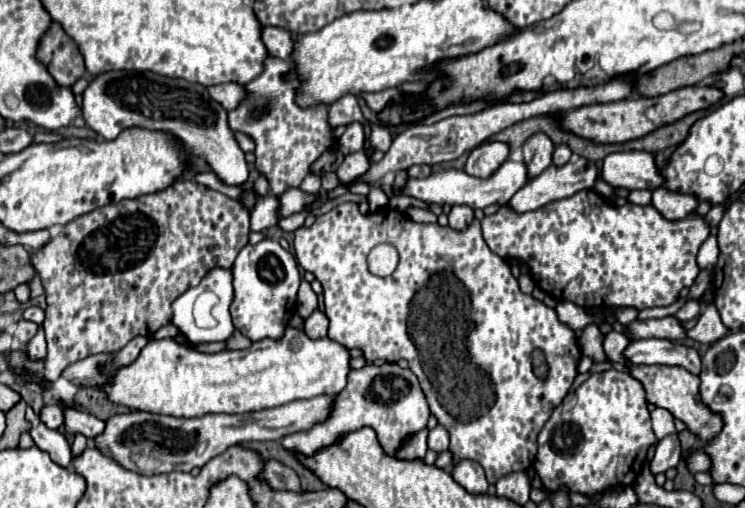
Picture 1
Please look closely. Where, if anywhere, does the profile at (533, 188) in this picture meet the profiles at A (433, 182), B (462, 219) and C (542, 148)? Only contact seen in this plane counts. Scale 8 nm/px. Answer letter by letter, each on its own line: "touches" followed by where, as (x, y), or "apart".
A: touches (517, 190)
B: apart
C: touches (541, 172)

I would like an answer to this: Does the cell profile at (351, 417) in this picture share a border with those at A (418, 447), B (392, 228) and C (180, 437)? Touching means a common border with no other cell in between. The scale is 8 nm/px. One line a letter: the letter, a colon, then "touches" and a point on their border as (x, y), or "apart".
A: touches (405, 442)
B: touches (420, 388)
C: touches (311, 424)

